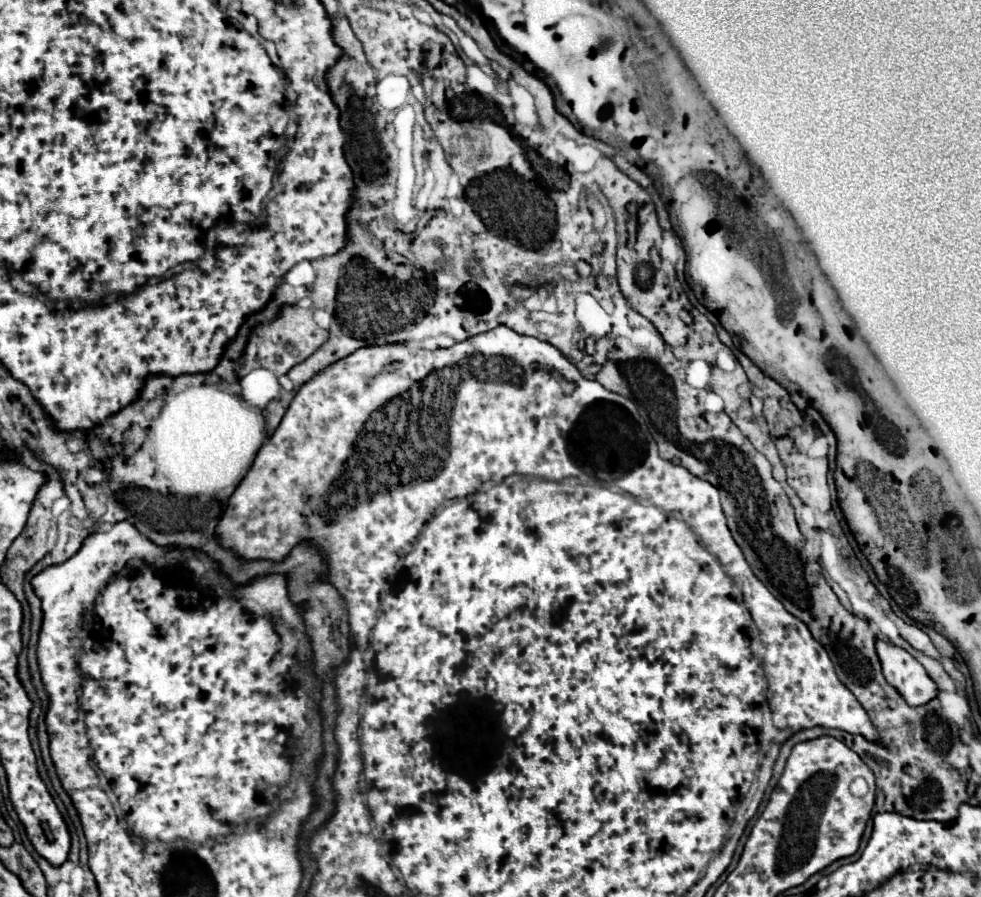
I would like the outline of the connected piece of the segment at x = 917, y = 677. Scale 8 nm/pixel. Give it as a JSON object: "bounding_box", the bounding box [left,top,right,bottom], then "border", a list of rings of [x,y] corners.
{"bounding_box":[876,640,938,706],"border":[[[876,640],[876,654],[886,680],[902,694],[910,706],[920,706],[938,696],[938,686],[930,680],[922,664],[904,648]]]}

